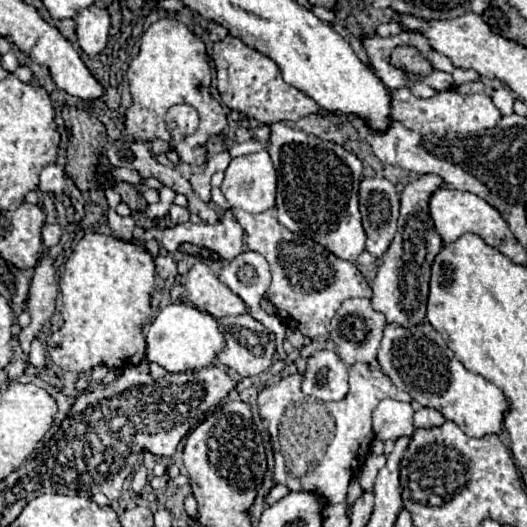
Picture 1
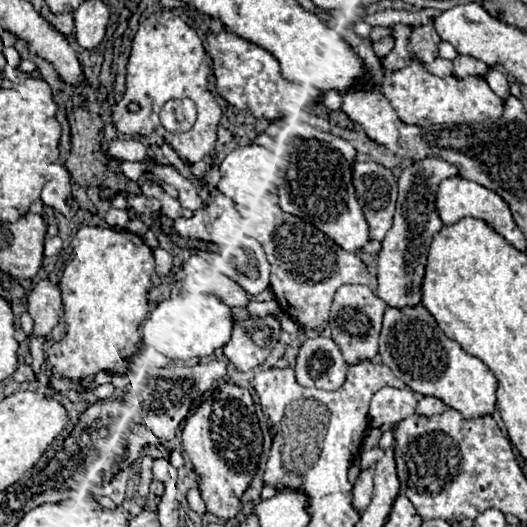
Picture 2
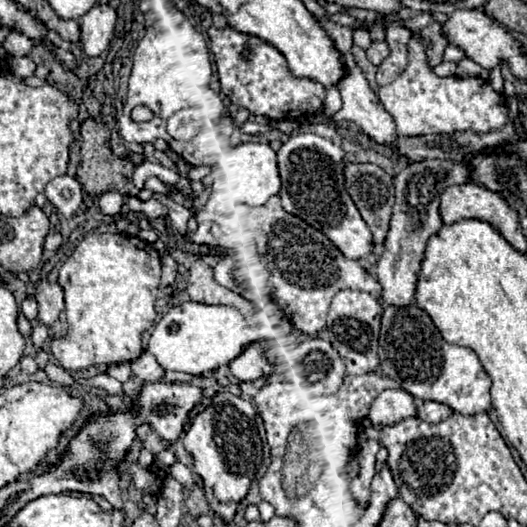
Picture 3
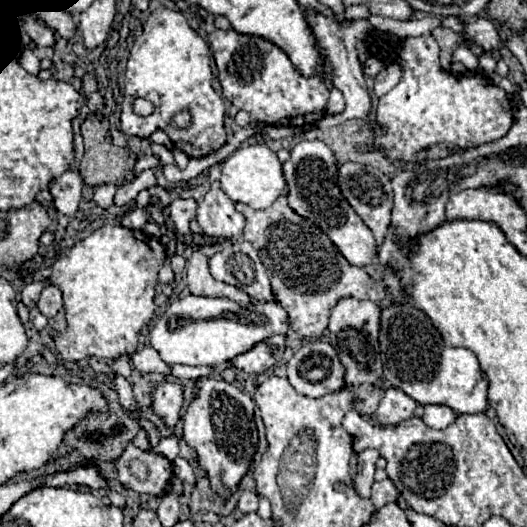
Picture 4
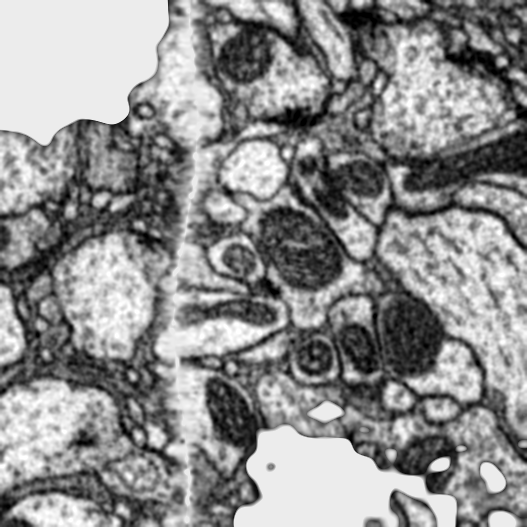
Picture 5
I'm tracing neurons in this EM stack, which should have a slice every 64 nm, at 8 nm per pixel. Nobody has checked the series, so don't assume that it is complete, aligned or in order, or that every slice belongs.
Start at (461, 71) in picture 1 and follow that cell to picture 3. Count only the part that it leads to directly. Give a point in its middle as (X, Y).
(467, 68)

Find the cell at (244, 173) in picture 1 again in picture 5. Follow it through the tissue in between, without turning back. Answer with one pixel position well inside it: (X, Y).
(256, 167)

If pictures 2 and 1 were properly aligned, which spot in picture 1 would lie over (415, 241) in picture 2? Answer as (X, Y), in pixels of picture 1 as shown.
(416, 252)

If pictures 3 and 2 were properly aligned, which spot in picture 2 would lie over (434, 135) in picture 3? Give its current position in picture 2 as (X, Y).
(434, 129)

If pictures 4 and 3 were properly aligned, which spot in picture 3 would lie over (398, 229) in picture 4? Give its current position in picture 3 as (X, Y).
(397, 224)

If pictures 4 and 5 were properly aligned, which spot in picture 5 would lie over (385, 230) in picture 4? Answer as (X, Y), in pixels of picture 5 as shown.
(385, 224)

